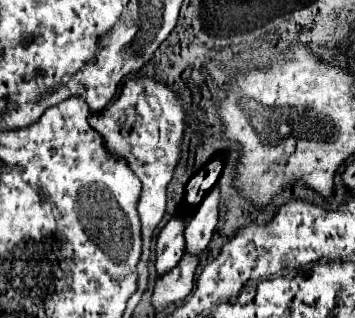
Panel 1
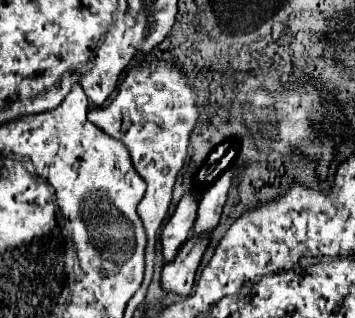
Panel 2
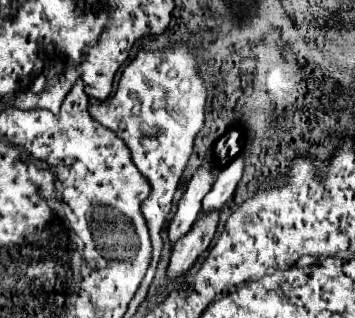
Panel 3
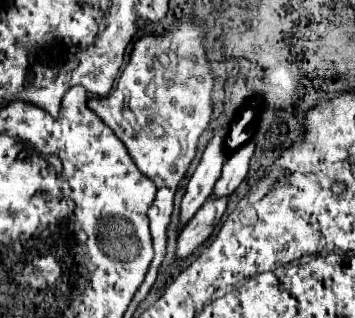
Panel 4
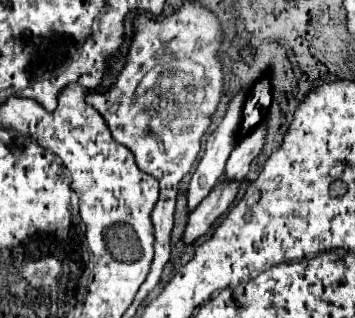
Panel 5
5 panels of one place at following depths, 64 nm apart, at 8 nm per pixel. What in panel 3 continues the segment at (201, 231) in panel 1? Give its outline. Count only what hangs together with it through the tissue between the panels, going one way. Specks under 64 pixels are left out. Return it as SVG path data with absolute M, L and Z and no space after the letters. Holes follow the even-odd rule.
M238 154L232 162L228 162L226 166L222 166L216 174L216 182L212 186L212 190L206 194L204 202L202 202L202 210L214 210L214 208L222 208L224 202L232 196L232 192L236 190L238 182L242 180L244 174L244 156Z

